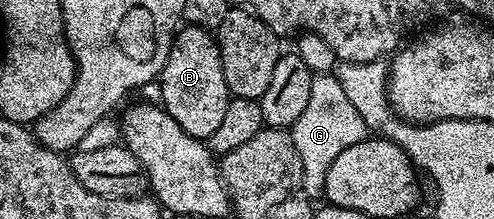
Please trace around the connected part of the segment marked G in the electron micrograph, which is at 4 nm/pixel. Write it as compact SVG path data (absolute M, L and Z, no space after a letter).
M318 72L314 74L311 83L311 96L302 116L296 121L291 134L295 141L295 149L299 152L303 163L303 181L300 185L302 194L310 200L322 198L325 192L327 172L331 164L339 157L343 149L358 144L368 136L369 130L355 105L343 92L342 83L334 74Z

